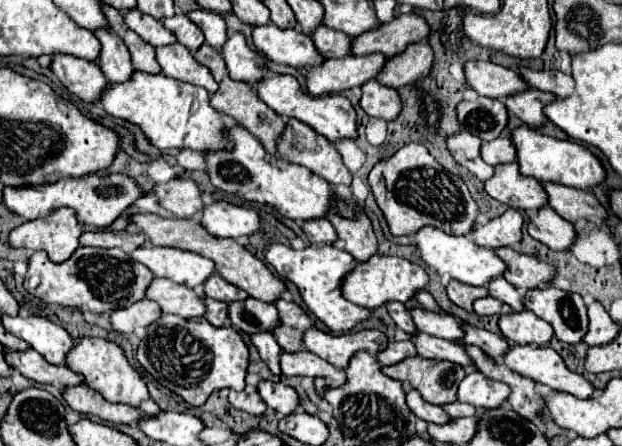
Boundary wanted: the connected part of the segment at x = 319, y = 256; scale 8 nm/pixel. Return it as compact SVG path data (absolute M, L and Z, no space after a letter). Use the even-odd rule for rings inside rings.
M271 244L265 250L265 258L281 278L291 280L301 290L303 302L311 314L325 322L333 332L349 332L355 324L371 318L371 310L345 300L341 294L343 278L357 266L355 258L347 250L337 250L337 246L307 246L305 250L293 250L283 244Z

